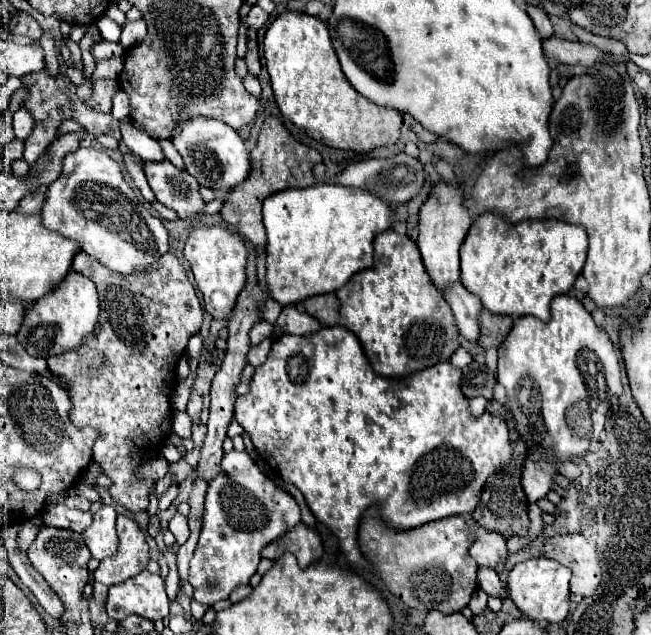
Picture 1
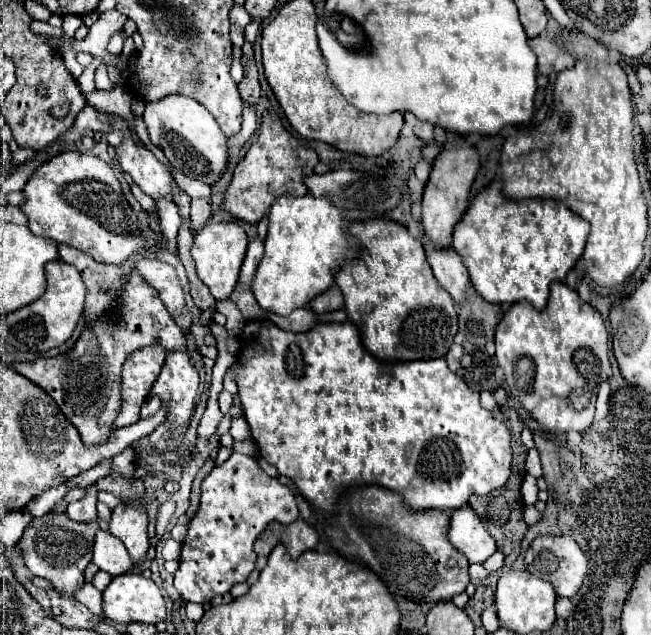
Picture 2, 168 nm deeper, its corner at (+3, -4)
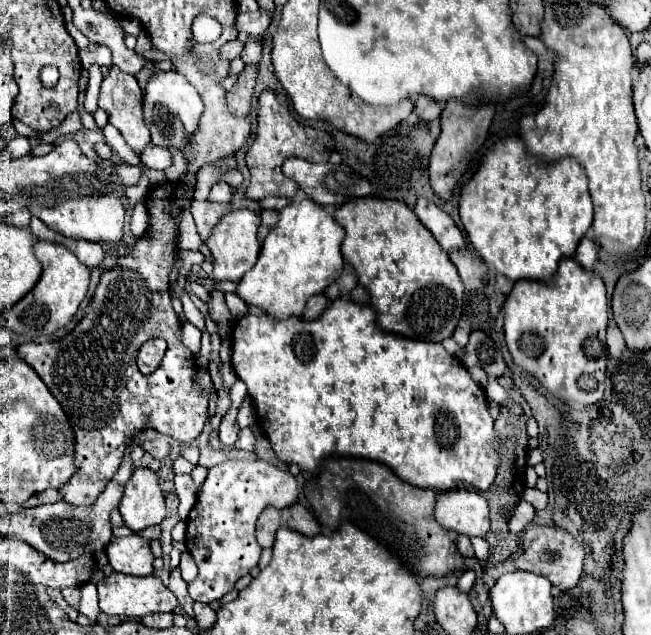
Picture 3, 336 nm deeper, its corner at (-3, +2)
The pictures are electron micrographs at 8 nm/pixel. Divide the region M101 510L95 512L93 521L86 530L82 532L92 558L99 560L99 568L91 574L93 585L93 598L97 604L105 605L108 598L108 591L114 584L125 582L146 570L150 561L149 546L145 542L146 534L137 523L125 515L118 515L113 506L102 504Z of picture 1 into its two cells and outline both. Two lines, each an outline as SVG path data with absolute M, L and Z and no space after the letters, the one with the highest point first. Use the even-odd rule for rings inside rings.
M102 504L101 510L95 512L93 521L82 532L92 558L102 560L118 550L118 535L116 531L117 512L113 506Z
M117 515L116 531L118 550L108 558L99 561L99 568L91 574L93 598L97 604L105 605L108 591L114 584L125 582L146 570L150 561L146 534L137 523L125 515Z

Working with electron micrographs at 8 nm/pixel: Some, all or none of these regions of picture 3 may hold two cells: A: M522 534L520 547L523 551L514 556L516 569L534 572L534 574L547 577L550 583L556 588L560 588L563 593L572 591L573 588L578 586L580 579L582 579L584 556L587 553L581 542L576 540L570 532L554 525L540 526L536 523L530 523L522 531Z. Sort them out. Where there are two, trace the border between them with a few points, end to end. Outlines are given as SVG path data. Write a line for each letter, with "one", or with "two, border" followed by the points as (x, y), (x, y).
A: one

